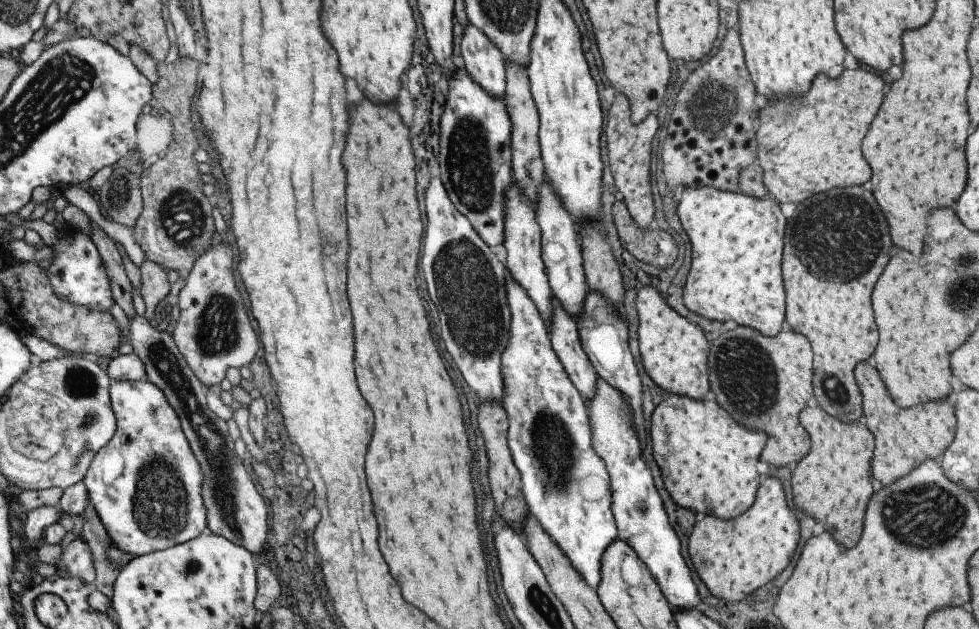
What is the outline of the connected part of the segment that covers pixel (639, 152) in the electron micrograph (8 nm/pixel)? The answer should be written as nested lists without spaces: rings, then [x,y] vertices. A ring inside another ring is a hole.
[[[617,93],[611,108],[607,110],[605,120],[605,148],[607,148],[607,162],[617,190],[621,193],[622,201],[628,213],[640,229],[653,227],[653,199],[649,190],[649,152],[651,138],[657,130],[657,118],[649,113],[639,124],[630,121],[630,108],[625,96]]]

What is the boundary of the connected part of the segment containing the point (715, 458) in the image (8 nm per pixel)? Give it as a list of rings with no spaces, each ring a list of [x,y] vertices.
[[[666,394],[659,404],[656,404],[655,409],[652,411],[650,418],[649,436],[651,436],[652,452],[651,456],[657,464],[660,470],[660,476],[662,478],[664,489],[671,497],[671,500],[681,508],[693,511],[694,513],[703,516],[703,514],[709,516],[715,516],[715,518],[723,518],[723,520],[731,520],[731,518],[737,518],[740,514],[743,514],[753,504],[753,498],[755,498],[755,490],[759,485],[759,476],[757,472],[759,464],[755,468],[755,462],[759,462],[761,451],[765,446],[766,434],[761,432],[751,432],[751,430],[745,430],[741,426],[737,426],[725,410],[721,410],[713,400],[711,402],[703,399],[703,402],[695,402],[695,400],[687,400],[687,398],[679,398],[677,395]]]

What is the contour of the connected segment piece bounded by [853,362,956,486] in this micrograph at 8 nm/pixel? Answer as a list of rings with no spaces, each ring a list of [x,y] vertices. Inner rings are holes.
[[[865,362],[857,364],[855,372],[855,382],[857,388],[863,396],[863,416],[865,416],[865,426],[875,438],[875,450],[871,458],[871,474],[881,486],[893,484],[897,478],[903,478],[913,470],[917,464],[925,461],[925,458],[935,458],[943,454],[943,450],[949,446],[956,431],[956,420],[954,408],[947,402],[929,402],[929,404],[919,404],[909,410],[897,408],[881,378],[873,368],[869,368]]]

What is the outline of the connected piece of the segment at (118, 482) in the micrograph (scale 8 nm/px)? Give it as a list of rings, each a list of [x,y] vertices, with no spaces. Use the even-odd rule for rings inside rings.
[[[137,379],[135,381],[110,381],[110,405],[116,420],[116,429],[109,442],[102,446],[93,455],[88,469],[85,471],[85,477],[81,480],[86,488],[88,496],[87,502],[92,504],[93,510],[96,512],[97,518],[106,530],[107,536],[112,542],[111,546],[118,548],[121,552],[129,554],[129,556],[138,557],[152,553],[153,551],[162,551],[163,549],[184,543],[185,541],[195,538],[206,530],[206,508],[204,507],[201,496],[201,479],[202,472],[186,444],[186,438],[180,430],[180,423],[177,422],[175,411],[172,406],[169,406],[164,392],[161,392],[153,383],[145,379]]]

